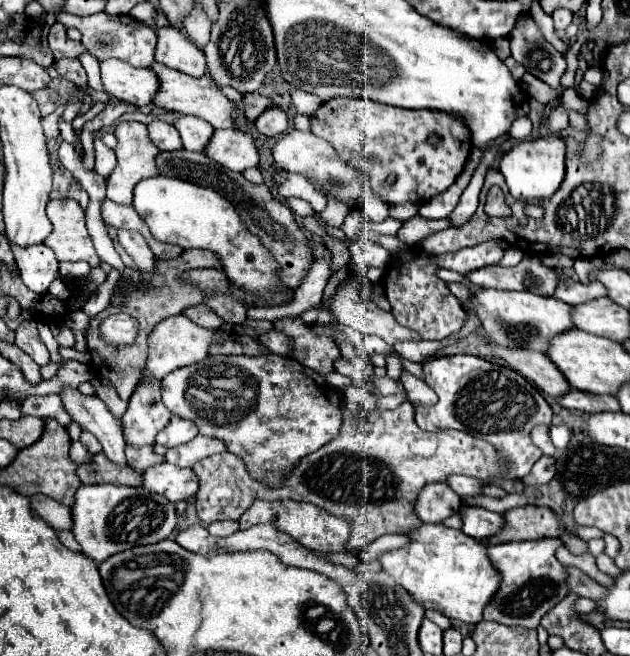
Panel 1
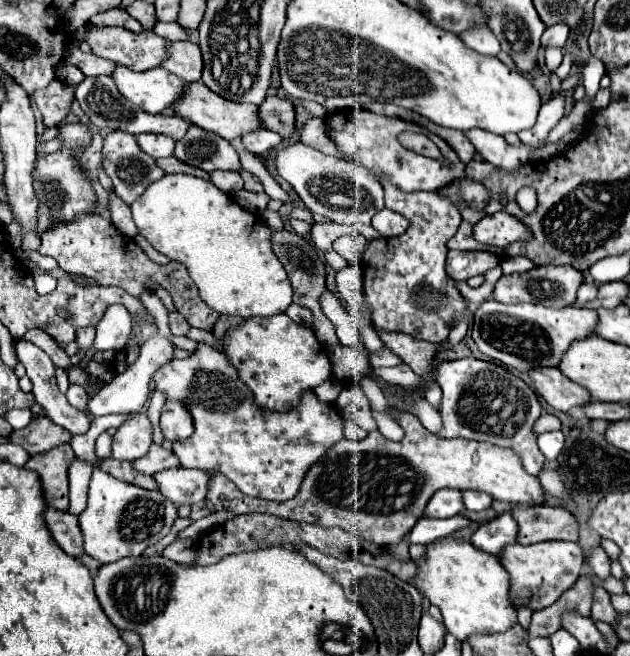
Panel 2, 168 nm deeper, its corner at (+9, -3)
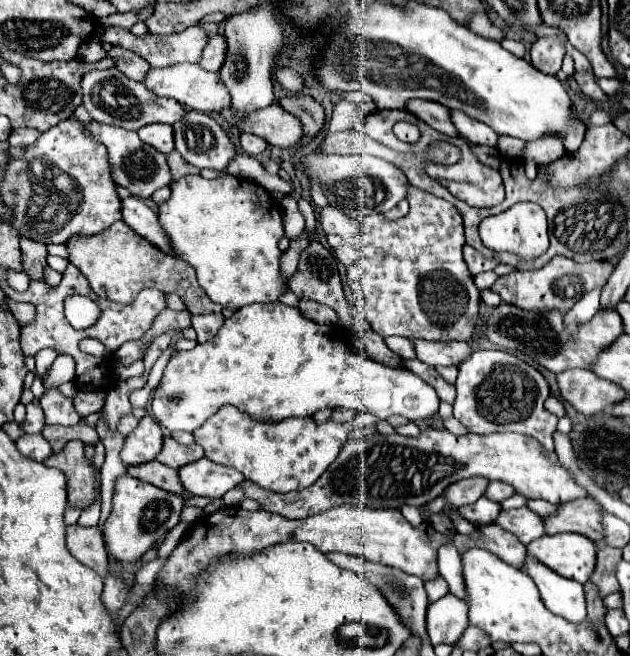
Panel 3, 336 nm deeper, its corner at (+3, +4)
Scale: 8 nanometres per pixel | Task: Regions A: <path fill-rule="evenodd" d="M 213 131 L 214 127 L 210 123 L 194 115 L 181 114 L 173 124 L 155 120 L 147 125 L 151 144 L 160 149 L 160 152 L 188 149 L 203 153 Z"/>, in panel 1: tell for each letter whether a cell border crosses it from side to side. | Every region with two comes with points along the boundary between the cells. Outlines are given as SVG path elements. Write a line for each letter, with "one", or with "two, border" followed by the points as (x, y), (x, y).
A: two, border (172, 124), (179, 134), (184, 148)

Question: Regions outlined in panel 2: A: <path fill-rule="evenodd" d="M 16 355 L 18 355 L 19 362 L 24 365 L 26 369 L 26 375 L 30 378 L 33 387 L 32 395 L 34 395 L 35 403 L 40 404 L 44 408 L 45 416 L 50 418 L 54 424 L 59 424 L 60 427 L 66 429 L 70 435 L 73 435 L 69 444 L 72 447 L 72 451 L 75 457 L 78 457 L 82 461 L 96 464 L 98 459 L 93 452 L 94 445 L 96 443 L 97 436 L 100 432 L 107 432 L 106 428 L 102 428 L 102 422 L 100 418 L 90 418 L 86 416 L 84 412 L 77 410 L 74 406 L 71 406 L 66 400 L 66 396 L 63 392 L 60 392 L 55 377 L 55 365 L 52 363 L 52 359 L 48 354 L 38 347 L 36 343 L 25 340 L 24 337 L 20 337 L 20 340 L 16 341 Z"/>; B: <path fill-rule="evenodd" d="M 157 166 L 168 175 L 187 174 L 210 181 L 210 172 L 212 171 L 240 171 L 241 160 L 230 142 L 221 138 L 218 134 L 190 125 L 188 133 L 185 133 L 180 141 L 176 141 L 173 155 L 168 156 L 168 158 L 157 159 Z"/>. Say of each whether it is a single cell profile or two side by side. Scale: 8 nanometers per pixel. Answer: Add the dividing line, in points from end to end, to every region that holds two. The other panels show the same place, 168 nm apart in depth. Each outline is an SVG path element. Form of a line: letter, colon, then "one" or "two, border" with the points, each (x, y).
A: two, border (91, 418), (90, 426), (84, 433), (73, 435)
B: two, border (173, 155), (182, 162), (200, 167), (209, 173)

